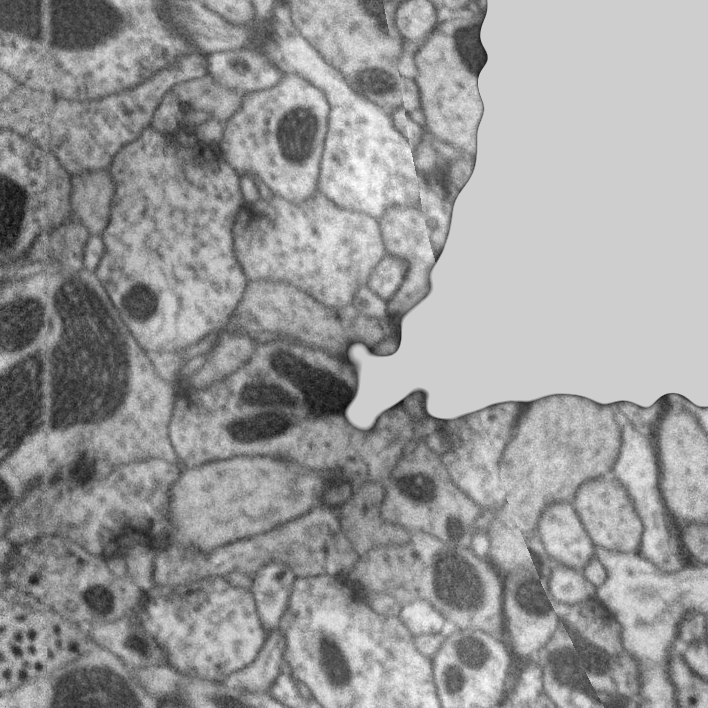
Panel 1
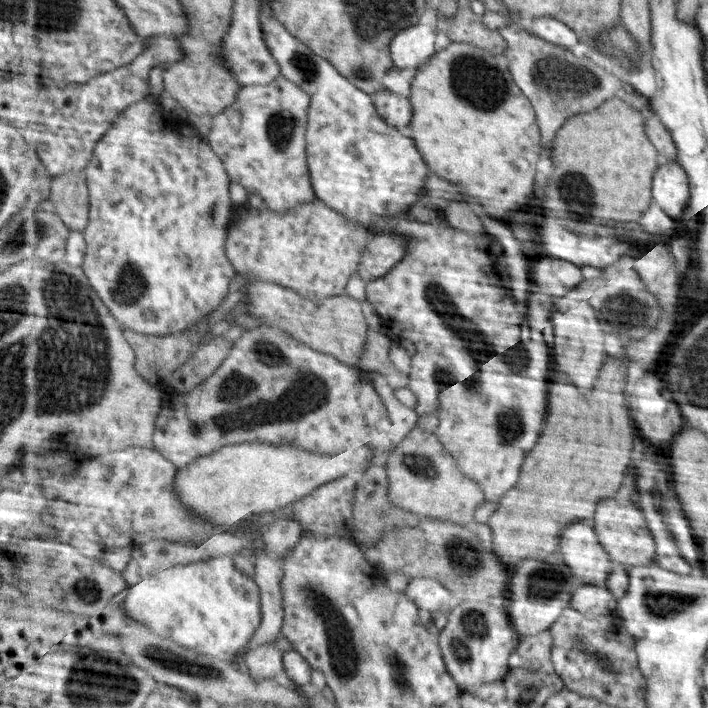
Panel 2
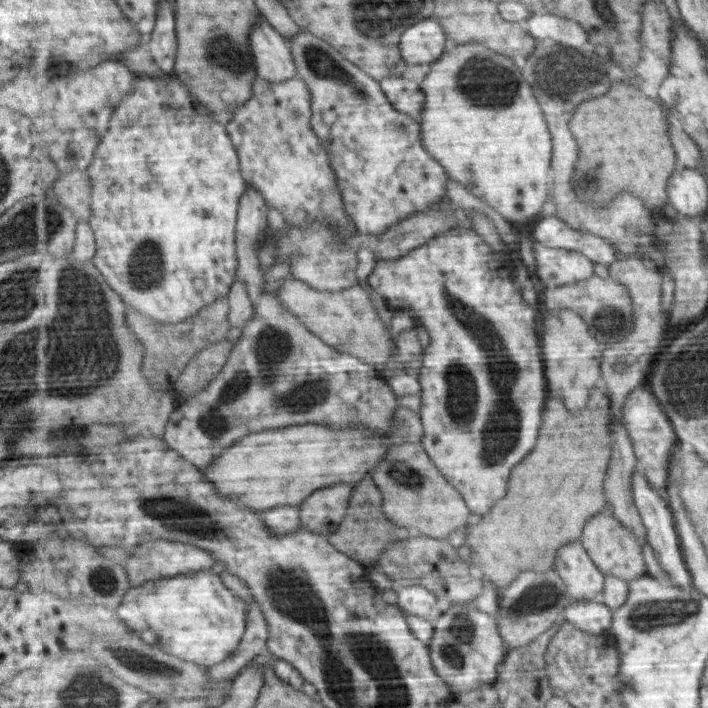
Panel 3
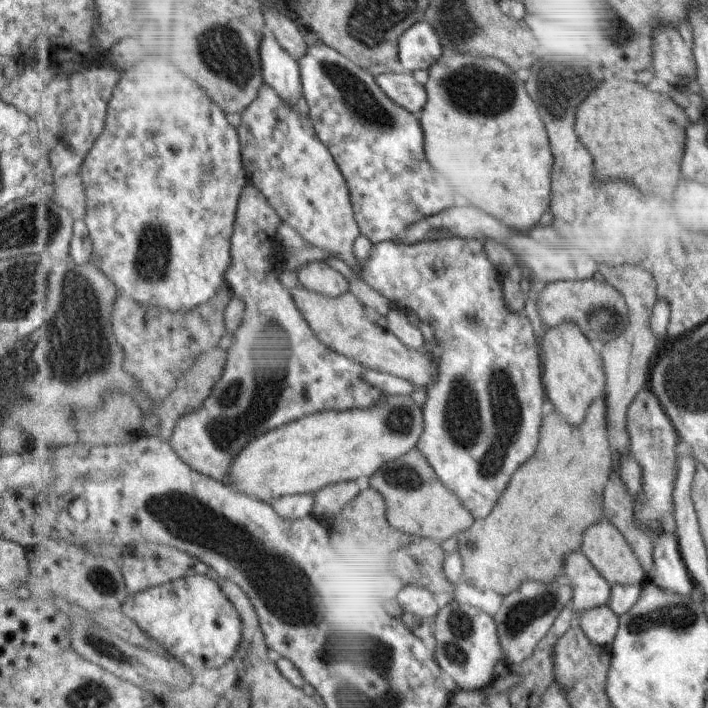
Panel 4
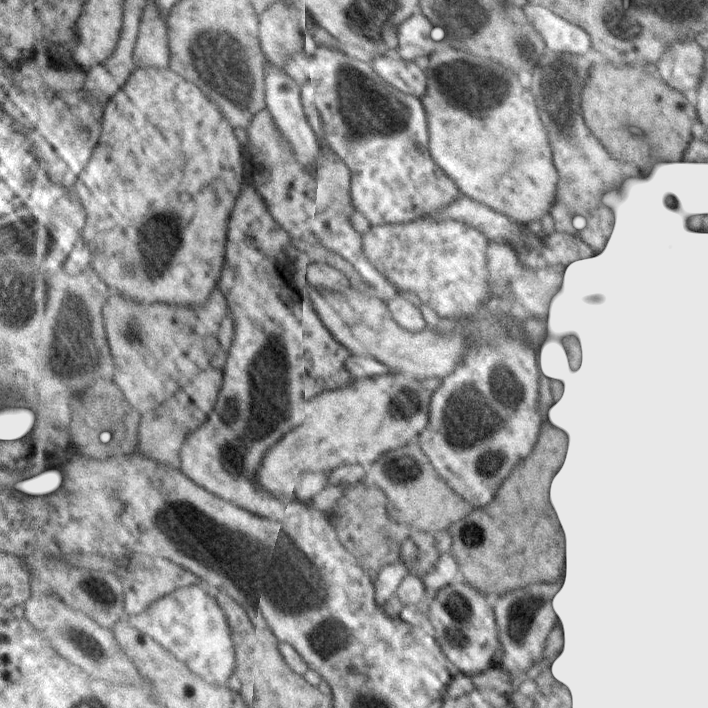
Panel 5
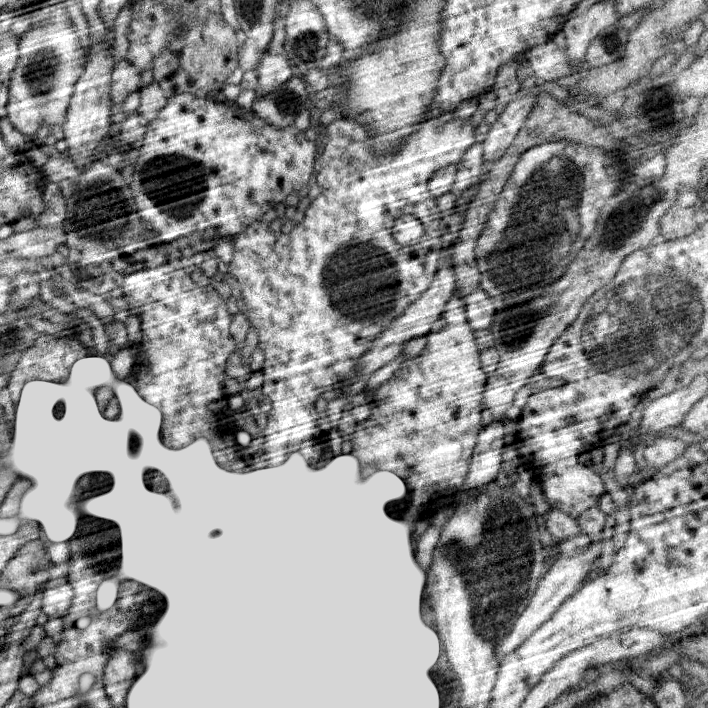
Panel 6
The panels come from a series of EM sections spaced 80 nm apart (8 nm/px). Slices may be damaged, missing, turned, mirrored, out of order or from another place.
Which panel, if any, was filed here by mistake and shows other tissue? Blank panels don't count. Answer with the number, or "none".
6

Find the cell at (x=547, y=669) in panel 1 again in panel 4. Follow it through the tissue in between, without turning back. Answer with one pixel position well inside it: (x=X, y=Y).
(x=583, y=667)

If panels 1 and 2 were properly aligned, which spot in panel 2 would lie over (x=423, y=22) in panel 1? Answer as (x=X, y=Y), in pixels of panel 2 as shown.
(x=417, y=46)

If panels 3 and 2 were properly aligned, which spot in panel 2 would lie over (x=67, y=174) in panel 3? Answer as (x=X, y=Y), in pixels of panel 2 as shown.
(x=56, y=182)

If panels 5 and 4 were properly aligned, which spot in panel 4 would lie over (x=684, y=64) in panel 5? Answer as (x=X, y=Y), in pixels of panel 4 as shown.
(x=683, y=76)

